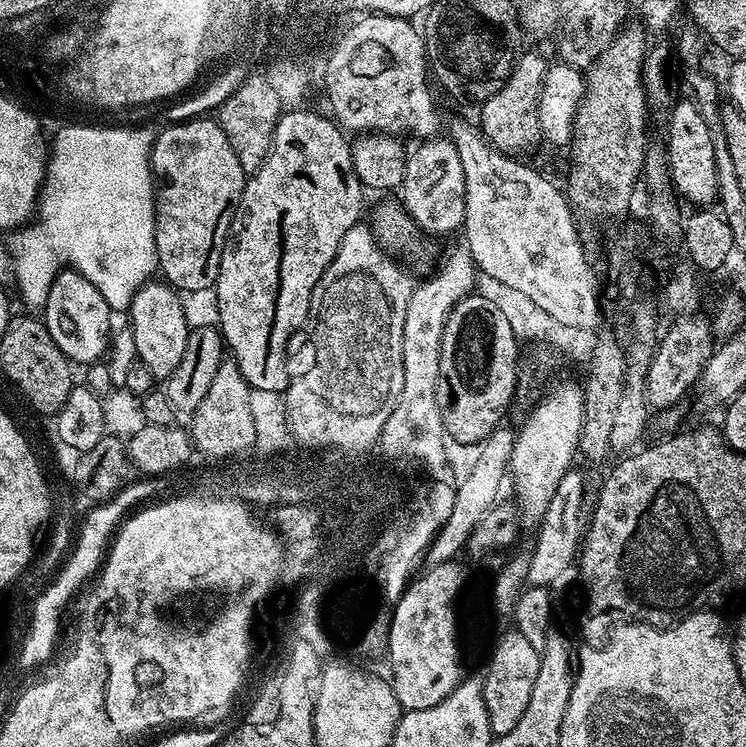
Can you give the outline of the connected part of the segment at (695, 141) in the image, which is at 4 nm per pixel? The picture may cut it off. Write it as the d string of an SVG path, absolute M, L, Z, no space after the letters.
M677 99L673 104L668 121L668 144L666 143L667 164L671 176L671 186L681 197L683 195L692 206L708 206L719 194L718 171L714 160L714 145L710 129L691 99Z

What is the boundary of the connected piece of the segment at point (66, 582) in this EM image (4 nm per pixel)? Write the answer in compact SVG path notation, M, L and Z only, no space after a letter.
M154 478L143 479L144 482L135 481L130 485L122 488L116 496L111 497L107 502L95 505L81 521L78 528L78 535L72 550L72 553L63 563L63 570L58 578L42 593L32 604L32 611L35 612L35 623L31 629L30 640L23 643L22 660L20 665L23 669L32 668L40 662L46 661L53 648L56 636L58 634L58 626L60 624L60 616L80 586L89 578L89 580L97 573L104 560L106 549L109 547L111 536L115 533L117 526L121 520L138 505L145 503L160 488L160 482Z

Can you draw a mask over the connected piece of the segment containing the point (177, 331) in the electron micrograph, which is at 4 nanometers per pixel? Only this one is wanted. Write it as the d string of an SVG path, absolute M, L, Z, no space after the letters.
M149 282L142 285L134 294L131 308L127 309L130 327L135 338L136 359L150 370L157 381L164 382L174 370L178 370L178 362L186 354L186 342L190 331L188 316L184 313L181 293L167 282Z

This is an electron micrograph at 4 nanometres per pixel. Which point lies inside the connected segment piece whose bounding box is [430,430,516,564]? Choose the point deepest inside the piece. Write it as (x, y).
(476, 495)

